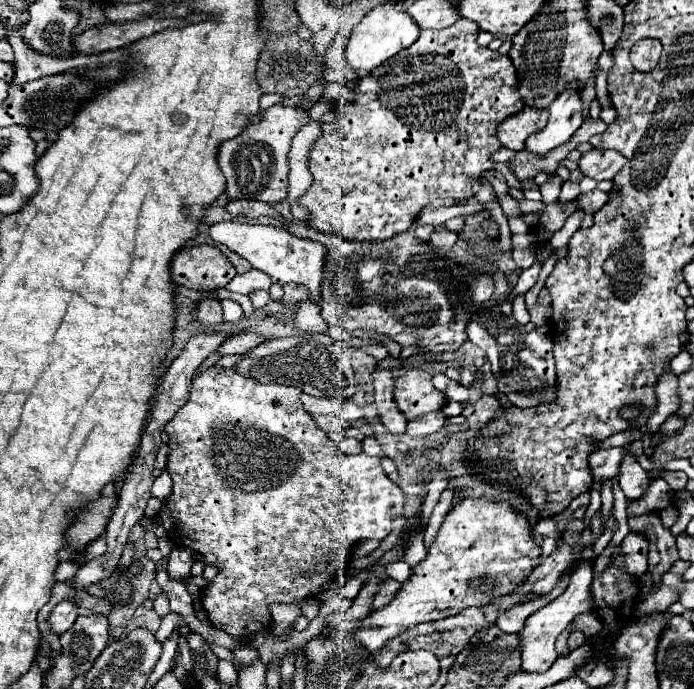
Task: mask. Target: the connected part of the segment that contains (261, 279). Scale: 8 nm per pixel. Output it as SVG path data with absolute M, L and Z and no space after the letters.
M250 269L248 273L236 275L236 277L226 285L226 289L228 289L228 291L234 291L234 293L244 293L244 295L248 295L248 293L254 291L254 289L268 289L270 285L272 285L270 275L266 275L264 271L258 271L258 269Z

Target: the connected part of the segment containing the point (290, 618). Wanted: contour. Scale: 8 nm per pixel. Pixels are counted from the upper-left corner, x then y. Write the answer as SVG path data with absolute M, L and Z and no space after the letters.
M272 603L268 609L270 609L270 615L272 615L274 623L278 625L278 629L272 633L274 637L280 637L284 631L288 631L288 627L294 625L296 617L300 617L300 607L294 605L294 603L290 603L290 605L286 605L286 603Z

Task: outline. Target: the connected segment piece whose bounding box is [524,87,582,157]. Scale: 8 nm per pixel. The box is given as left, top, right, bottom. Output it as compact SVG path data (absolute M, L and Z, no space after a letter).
M574 87L564 89L564 93L558 95L558 99L548 107L548 111L550 119L546 127L538 133L532 133L524 143L524 151L538 157L544 157L552 149L568 143L576 129L582 125L580 93Z

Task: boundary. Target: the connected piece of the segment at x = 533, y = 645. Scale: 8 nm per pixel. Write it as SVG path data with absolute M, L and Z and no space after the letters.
M588 531L584 533L584 551L582 551L582 561L578 565L578 569L574 571L572 579L570 579L570 585L568 589L556 597L554 601L550 601L546 607L538 609L536 613L532 613L528 619L526 619L526 627L516 633L518 637L518 647L520 647L520 653L522 653L522 669L524 671L546 671L558 657L556 653L556 637L572 623L572 619L580 613L586 613L592 609L592 601L590 601L590 583L592 583L592 563L588 561L592 557L592 537L588 535Z

